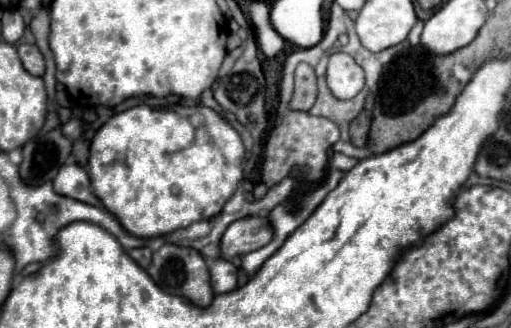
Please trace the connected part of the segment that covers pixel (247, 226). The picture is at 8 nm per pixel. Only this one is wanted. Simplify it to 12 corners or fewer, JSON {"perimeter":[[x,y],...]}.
{"perimeter":[[267,217],[233,221],[221,239],[221,257],[251,253],[273,237]]}

